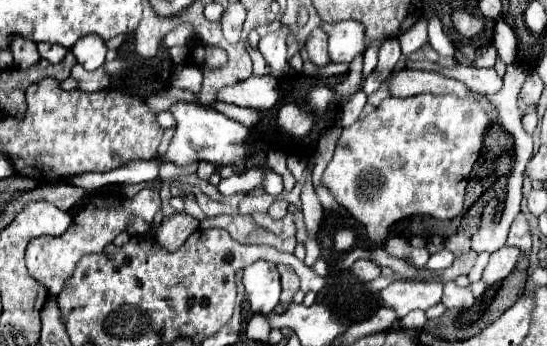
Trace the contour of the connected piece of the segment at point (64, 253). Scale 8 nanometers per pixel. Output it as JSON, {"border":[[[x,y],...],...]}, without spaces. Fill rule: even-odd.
{"border":[[[149,188],[140,190],[134,198],[124,198],[124,200],[114,198],[114,204],[112,204],[112,198],[94,198],[82,212],[76,214],[76,218],[72,220],[66,234],[42,236],[42,238],[34,238],[34,242],[30,242],[30,246],[26,250],[28,272],[40,284],[46,286],[50,296],[56,296],[62,290],[66,278],[70,278],[70,274],[74,272],[74,264],[78,264],[78,258],[104,250],[106,244],[110,244],[122,230],[126,230],[128,218],[132,214],[152,222],[158,210],[160,210],[160,196],[156,190]]]}

